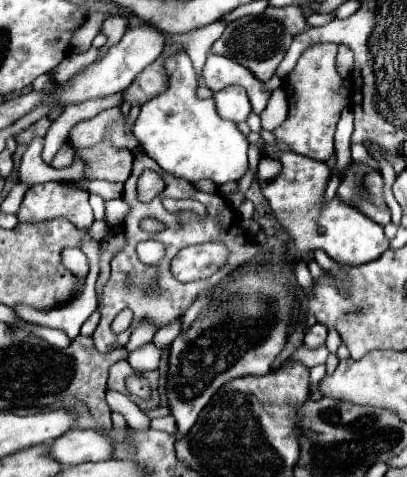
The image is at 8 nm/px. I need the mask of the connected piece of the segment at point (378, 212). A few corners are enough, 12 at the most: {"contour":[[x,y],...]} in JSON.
{"contour":[[353,162],[337,198],[381,226],[391,222],[383,176]]}

